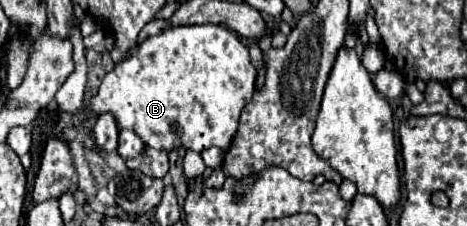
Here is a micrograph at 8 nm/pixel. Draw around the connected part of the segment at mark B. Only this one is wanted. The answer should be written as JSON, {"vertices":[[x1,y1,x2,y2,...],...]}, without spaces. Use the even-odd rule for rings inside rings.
{"vertices":[[220,24,176,26,146,38,132,58,118,62,116,68,102,80,100,92,92,98,88,110,74,114,74,126,78,126,82,118,88,118,90,114,112,112,120,128,136,132,138,138,150,148,160,148,166,152,188,148,202,152,216,146,226,150,238,130,238,118,244,104,252,100,254,84,256,70,250,64,248,46,240,42,236,32]]}

